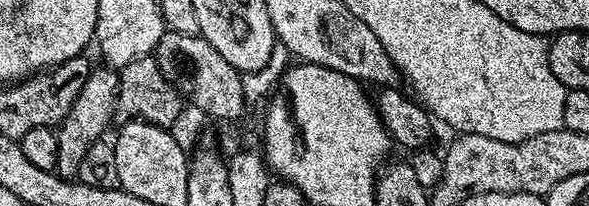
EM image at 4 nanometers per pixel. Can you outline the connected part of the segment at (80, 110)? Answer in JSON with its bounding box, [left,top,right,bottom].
[55,67,119,178]

